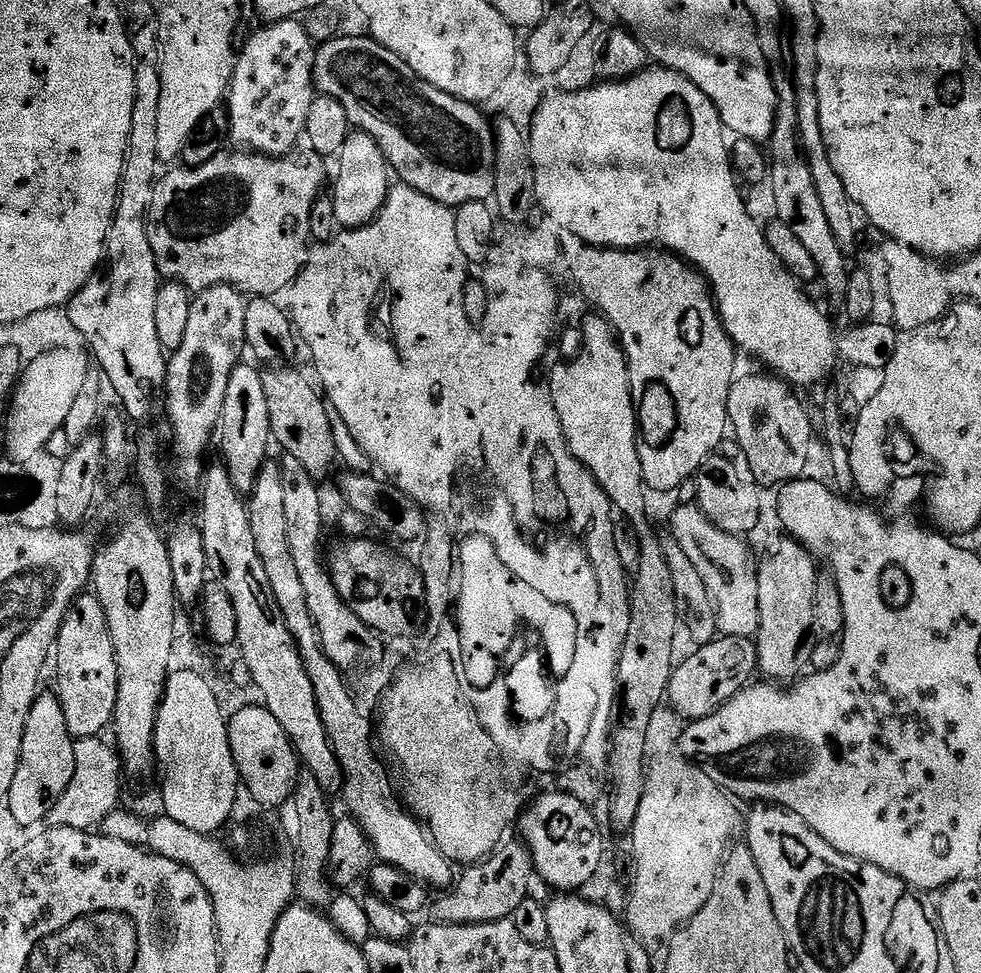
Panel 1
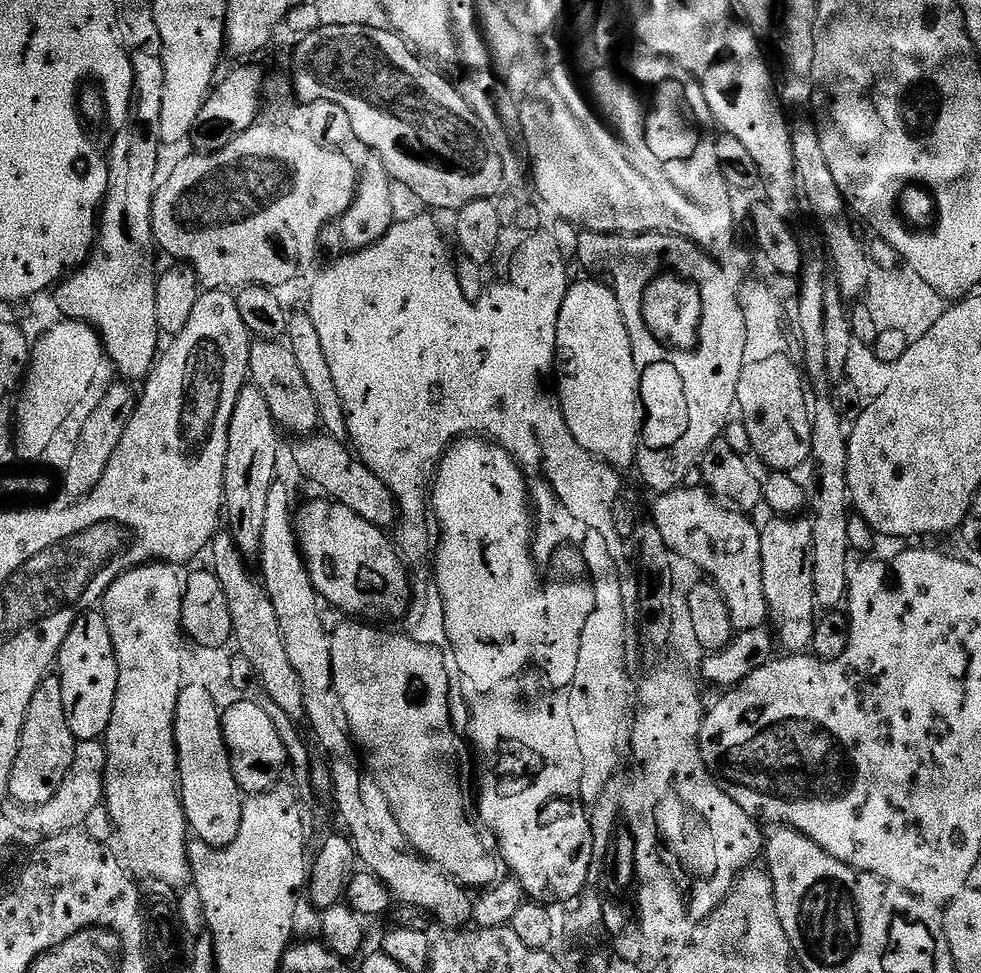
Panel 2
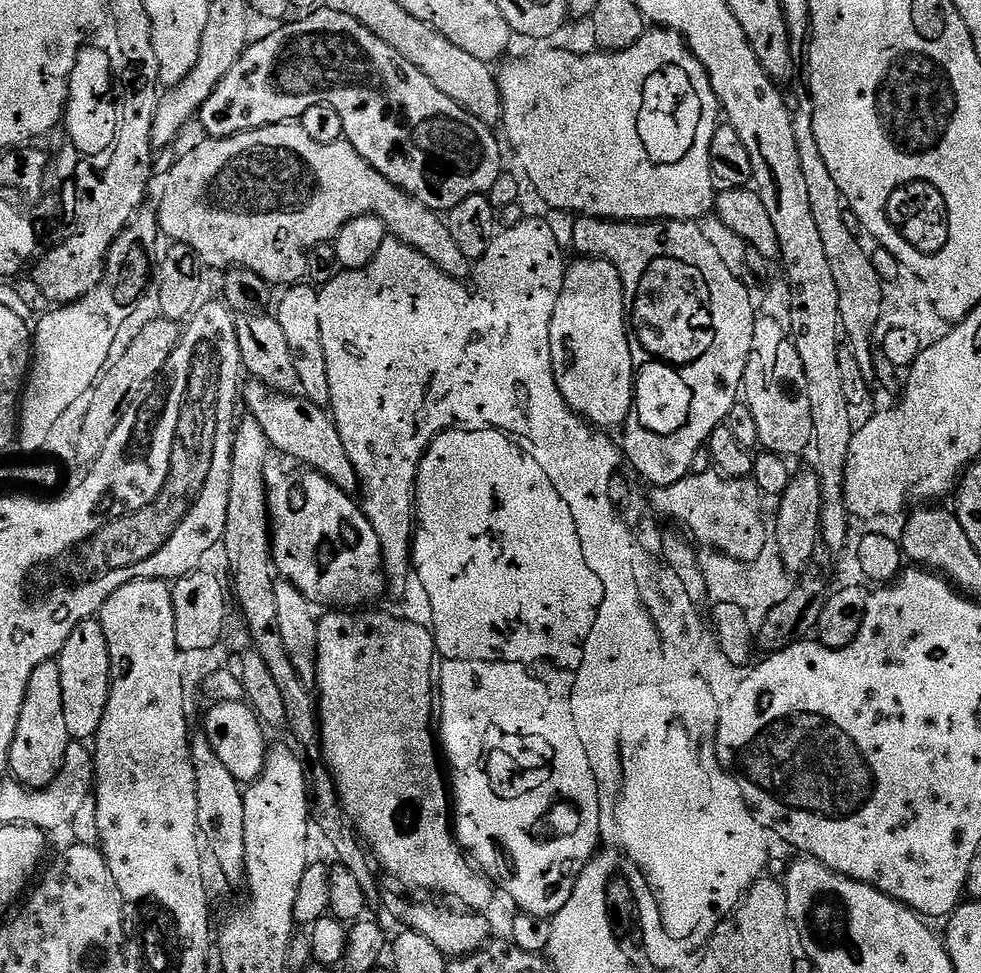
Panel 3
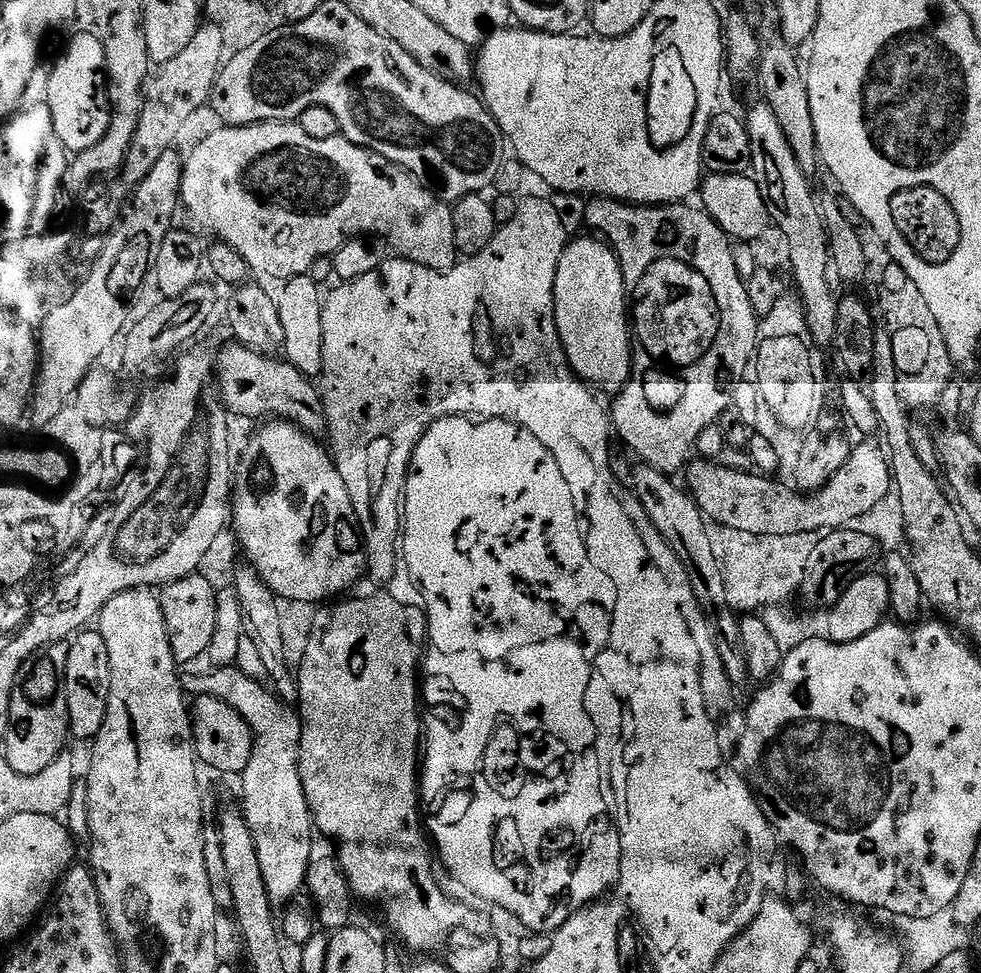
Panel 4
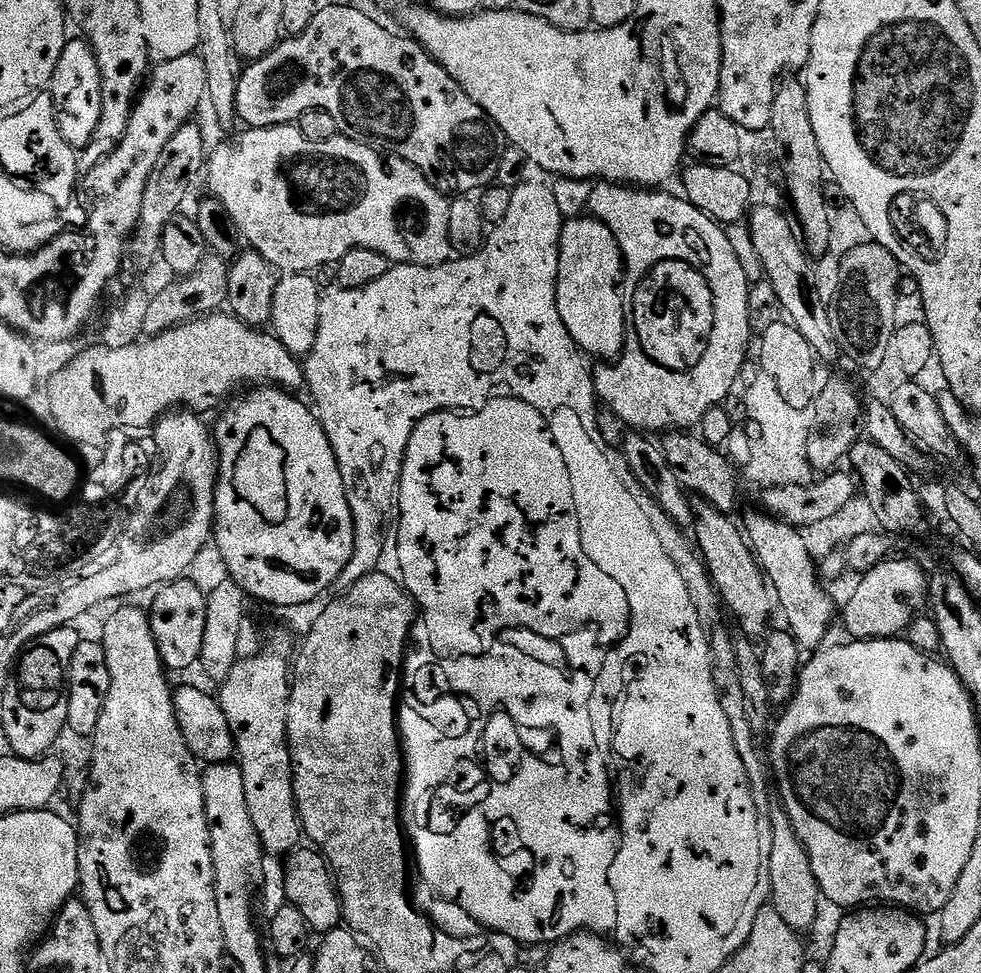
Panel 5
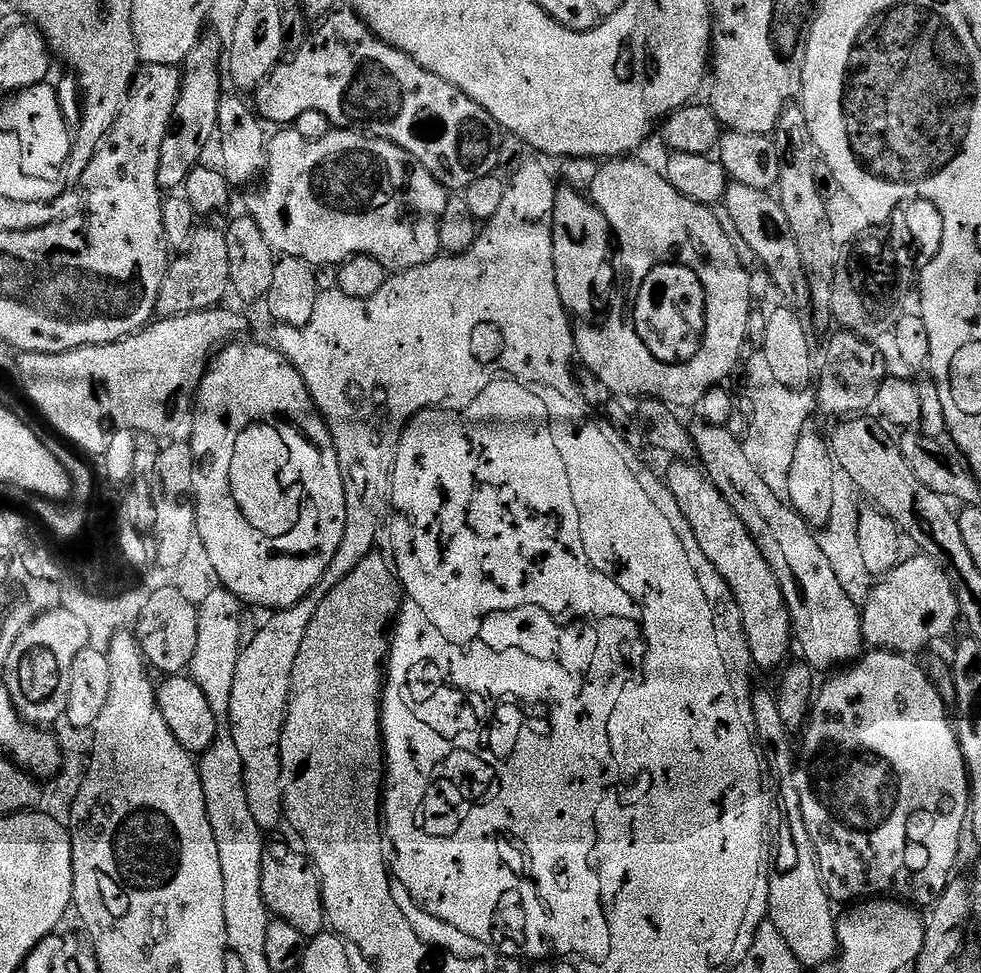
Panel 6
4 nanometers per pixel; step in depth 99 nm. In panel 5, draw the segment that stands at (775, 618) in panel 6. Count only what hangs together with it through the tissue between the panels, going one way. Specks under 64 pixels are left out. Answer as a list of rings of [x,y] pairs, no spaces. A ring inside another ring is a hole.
[[[703,502],[693,503],[692,515],[694,517],[694,544],[698,555],[708,569],[708,576],[716,588],[723,607],[729,613],[740,619],[739,631],[749,638],[763,637],[769,631],[768,600],[770,604],[770,588],[766,577],[756,563],[751,548],[741,525],[732,521],[731,515],[719,512],[712,504]]]

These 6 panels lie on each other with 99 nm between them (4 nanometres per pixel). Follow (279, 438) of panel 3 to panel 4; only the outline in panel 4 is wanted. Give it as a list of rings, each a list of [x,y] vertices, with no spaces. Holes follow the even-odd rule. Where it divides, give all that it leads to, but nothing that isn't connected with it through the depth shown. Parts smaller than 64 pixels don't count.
[[[229,343],[229,348],[218,352],[218,387],[224,407],[233,417],[245,416],[248,420],[275,418],[297,424],[310,436],[323,437],[328,431],[322,392],[309,377],[304,376],[283,358],[255,352],[243,344]]]

